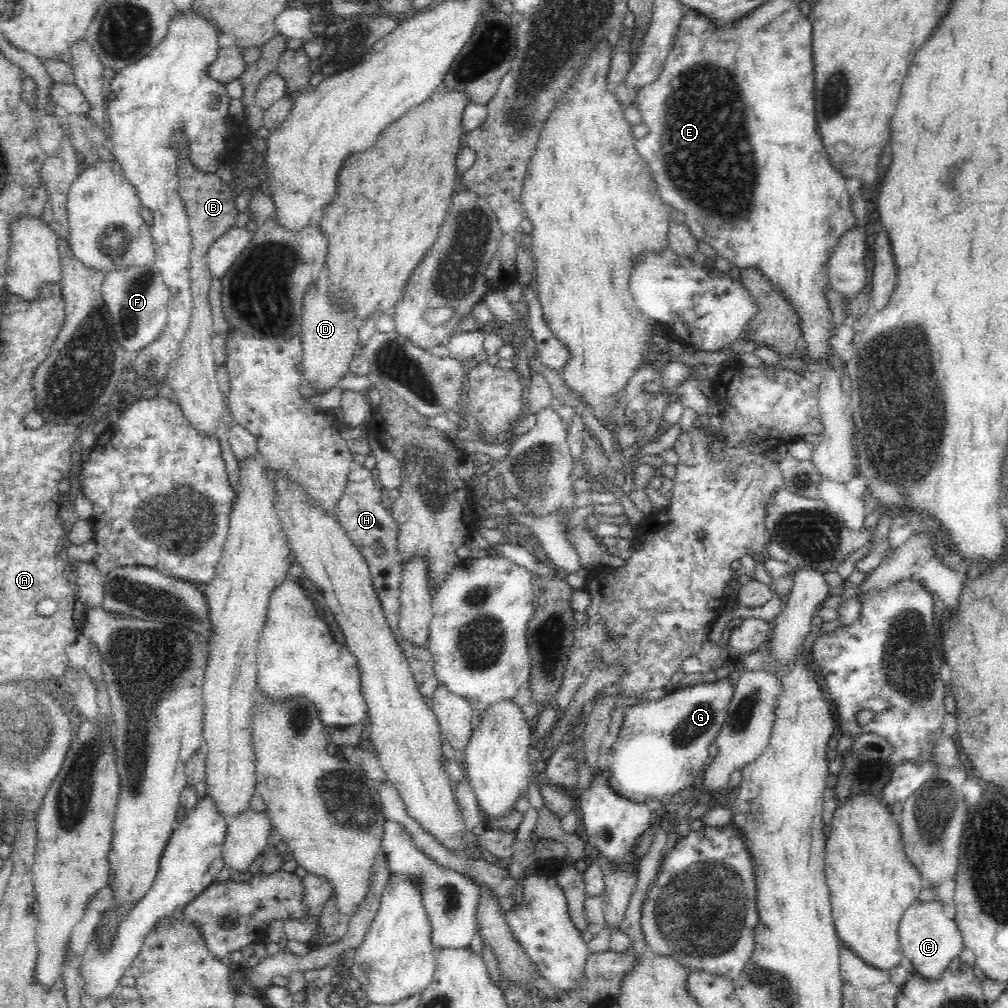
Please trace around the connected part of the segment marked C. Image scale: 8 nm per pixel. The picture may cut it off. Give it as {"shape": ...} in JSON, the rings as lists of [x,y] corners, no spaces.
{"shape":[[[914,901],[902,915],[898,928],[903,957],[908,959],[918,975],[926,981],[937,981],[948,966],[961,956],[963,939],[955,920],[950,920],[940,901],[920,904]]]}

